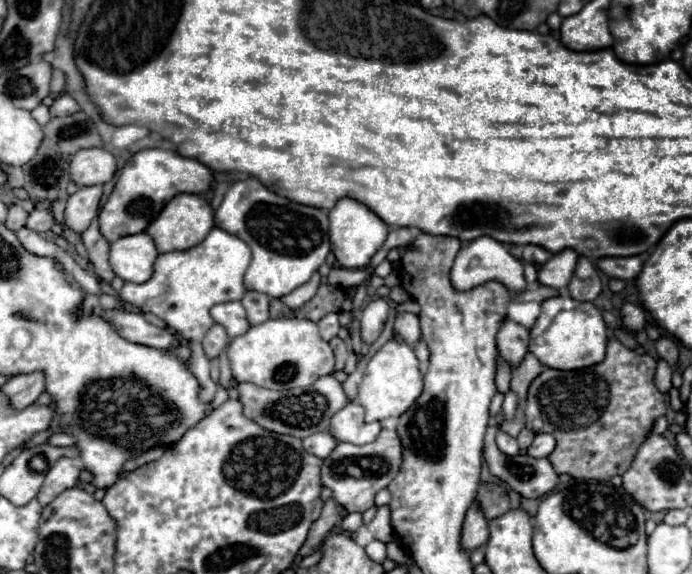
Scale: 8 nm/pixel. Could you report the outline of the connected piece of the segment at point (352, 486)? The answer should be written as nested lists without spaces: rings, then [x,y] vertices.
[[[381,430],[377,440],[365,446],[339,442],[321,466],[321,484],[333,490],[337,504],[341,504],[347,512],[365,512],[373,506],[375,494],[385,488],[393,480],[393,476],[397,476],[399,466],[401,440],[397,440],[397,434],[393,430]]]

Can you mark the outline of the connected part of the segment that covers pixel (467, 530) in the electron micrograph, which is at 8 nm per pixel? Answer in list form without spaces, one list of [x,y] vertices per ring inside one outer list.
[[[473,504],[467,510],[465,522],[463,522],[463,532],[461,532],[461,546],[467,552],[473,552],[481,546],[485,546],[489,540],[489,528],[487,528],[487,520],[485,516],[481,516],[481,510],[477,508],[477,504]]]

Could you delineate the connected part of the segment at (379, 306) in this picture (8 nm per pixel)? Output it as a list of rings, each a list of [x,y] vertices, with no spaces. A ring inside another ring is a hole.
[[[377,298],[377,300],[371,300],[365,310],[363,310],[363,316],[361,316],[361,338],[363,342],[367,344],[373,344],[381,330],[383,330],[383,324],[387,320],[387,310],[389,310],[389,304],[383,300],[383,298]]]

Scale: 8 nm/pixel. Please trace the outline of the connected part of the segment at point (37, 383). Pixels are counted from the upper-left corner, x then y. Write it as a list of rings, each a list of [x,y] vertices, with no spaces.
[[[41,372],[13,376],[1,386],[1,392],[7,396],[9,404],[15,410],[25,410],[27,406],[35,404],[35,400],[43,390],[45,390],[45,378]]]

